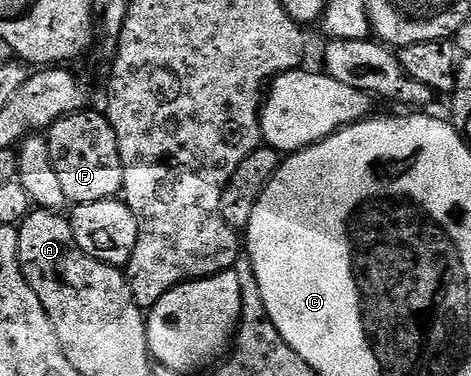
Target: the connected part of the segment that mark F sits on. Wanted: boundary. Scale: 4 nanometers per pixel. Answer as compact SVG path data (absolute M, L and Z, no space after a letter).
M85 110L64 116L47 129L48 153L68 204L117 199L124 191L122 158L118 154L118 138L103 111Z

